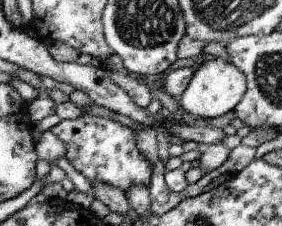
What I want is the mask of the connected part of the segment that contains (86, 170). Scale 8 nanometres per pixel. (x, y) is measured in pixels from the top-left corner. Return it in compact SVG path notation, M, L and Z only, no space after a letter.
M82 113L74 120L61 120L50 129L64 144L64 158L84 178L111 184L124 192L130 185L149 186L151 164L138 152L132 130L102 116Z

